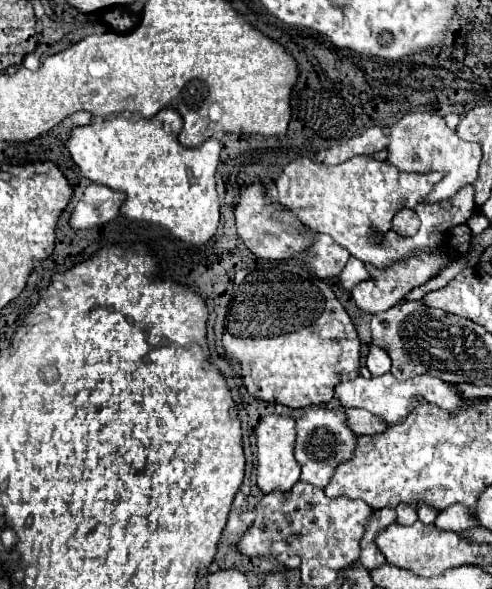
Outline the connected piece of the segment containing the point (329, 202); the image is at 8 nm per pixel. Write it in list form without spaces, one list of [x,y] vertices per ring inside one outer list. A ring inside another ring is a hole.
[[[302,157],[284,167],[276,181],[276,191],[282,205],[294,211],[304,225],[330,235],[356,259],[386,269],[410,255],[418,255],[420,251],[432,253],[434,247],[440,246],[432,244],[434,233],[446,234],[473,215],[476,205],[472,185],[460,189],[450,201],[434,205],[424,203],[426,193],[430,193],[432,185],[440,179],[442,173],[406,173],[372,157],[352,157],[334,167]],[[400,209],[412,209],[420,217],[422,225],[414,237],[400,237],[392,231],[392,217]]]

